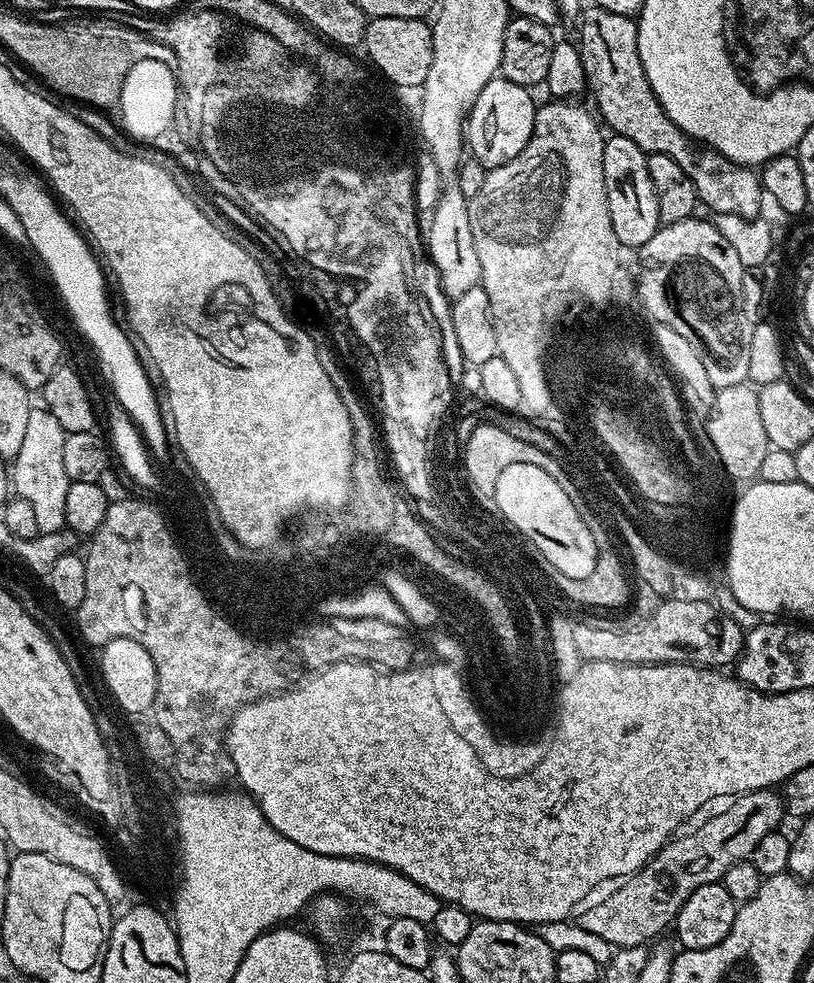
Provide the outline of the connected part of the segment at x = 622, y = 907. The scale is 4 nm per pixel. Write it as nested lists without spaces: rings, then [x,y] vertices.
[[[772,788],[746,792],[729,804],[732,805],[725,812],[710,817],[689,836],[680,834],[669,840],[639,872],[627,877],[609,900],[589,903],[579,913],[581,930],[613,944],[616,950],[651,945],[655,936],[673,927],[686,898],[690,898],[698,886],[721,883],[726,870],[730,870],[734,862],[749,859],[754,846],[758,846],[766,834],[777,831],[781,827],[780,819],[786,816],[781,793]]]

